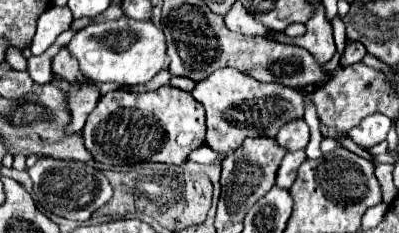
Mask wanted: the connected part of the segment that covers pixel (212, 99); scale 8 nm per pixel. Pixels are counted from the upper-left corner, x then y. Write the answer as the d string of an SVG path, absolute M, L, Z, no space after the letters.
M221 69L199 81L191 93L205 107L207 133L205 145L217 153L237 149L245 137L275 137L279 127L295 117L303 117L303 95L295 89L275 83L259 83L237 69Z

